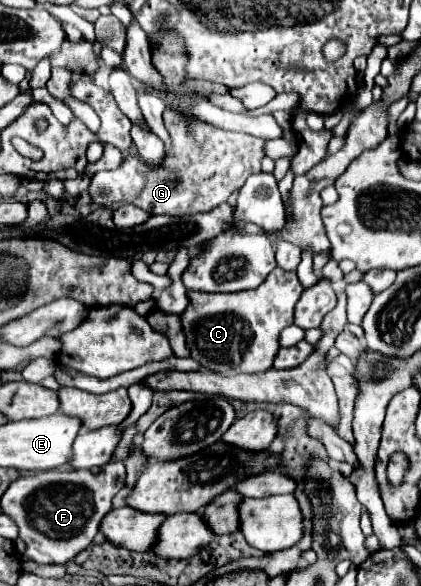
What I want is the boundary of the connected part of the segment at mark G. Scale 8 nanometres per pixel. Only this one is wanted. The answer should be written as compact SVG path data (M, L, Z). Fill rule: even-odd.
M166 111L166 123L174 155L164 157L162 167L154 171L144 167L138 157L128 155L124 165L116 171L96 173L90 181L92 203L110 209L118 209L122 203L132 203L150 215L194 215L224 203L250 175L260 173L266 141L246 133L224 131L198 119L184 119L172 111Z

